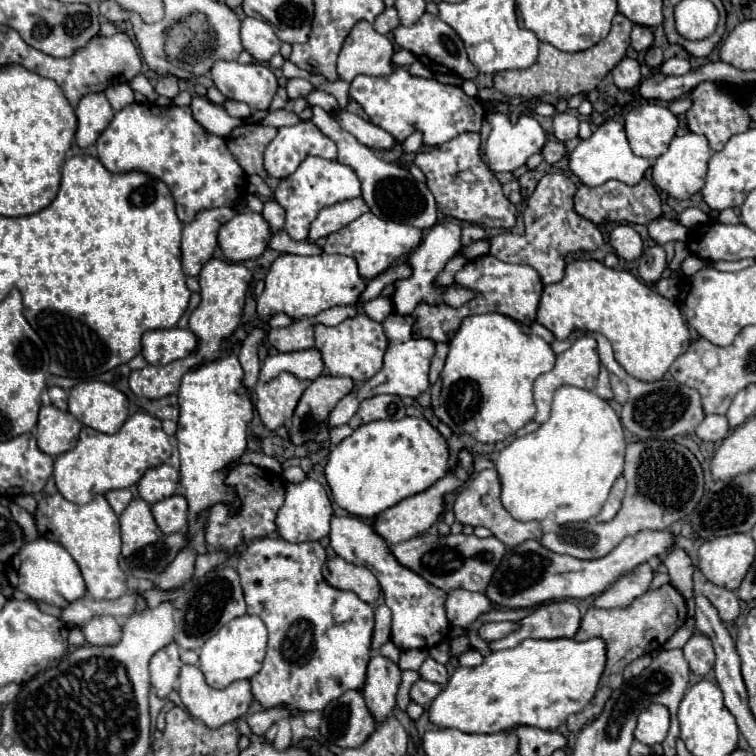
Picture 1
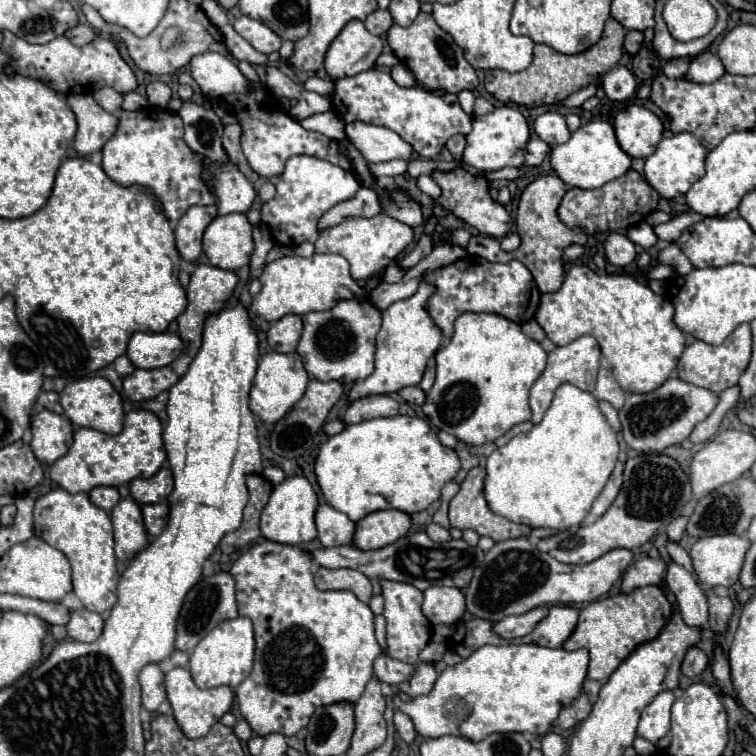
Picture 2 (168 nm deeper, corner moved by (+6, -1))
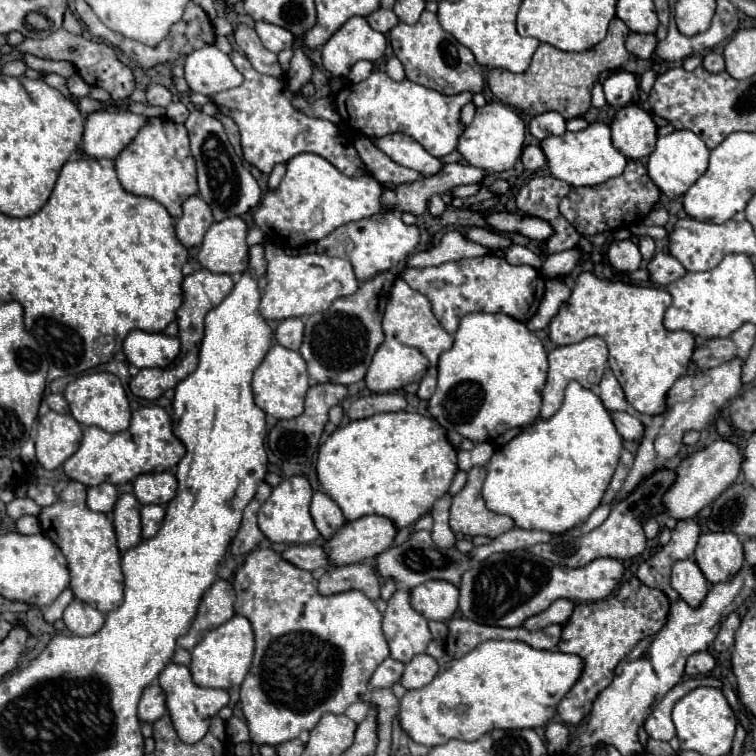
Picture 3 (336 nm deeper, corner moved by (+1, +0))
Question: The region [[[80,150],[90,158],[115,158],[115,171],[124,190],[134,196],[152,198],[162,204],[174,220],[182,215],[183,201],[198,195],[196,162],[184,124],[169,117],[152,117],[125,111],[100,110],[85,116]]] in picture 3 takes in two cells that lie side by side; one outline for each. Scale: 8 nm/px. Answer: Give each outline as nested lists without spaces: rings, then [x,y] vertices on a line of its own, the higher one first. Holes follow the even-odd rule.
[[[100,110],[85,116],[84,134],[80,150],[90,158],[117,158],[141,128],[149,122],[148,116],[125,111]]]
[[[152,117],[134,140],[115,158],[115,171],[124,190],[134,196],[152,198],[162,204],[174,220],[182,215],[183,201],[198,195],[196,162],[184,124],[169,117]]]

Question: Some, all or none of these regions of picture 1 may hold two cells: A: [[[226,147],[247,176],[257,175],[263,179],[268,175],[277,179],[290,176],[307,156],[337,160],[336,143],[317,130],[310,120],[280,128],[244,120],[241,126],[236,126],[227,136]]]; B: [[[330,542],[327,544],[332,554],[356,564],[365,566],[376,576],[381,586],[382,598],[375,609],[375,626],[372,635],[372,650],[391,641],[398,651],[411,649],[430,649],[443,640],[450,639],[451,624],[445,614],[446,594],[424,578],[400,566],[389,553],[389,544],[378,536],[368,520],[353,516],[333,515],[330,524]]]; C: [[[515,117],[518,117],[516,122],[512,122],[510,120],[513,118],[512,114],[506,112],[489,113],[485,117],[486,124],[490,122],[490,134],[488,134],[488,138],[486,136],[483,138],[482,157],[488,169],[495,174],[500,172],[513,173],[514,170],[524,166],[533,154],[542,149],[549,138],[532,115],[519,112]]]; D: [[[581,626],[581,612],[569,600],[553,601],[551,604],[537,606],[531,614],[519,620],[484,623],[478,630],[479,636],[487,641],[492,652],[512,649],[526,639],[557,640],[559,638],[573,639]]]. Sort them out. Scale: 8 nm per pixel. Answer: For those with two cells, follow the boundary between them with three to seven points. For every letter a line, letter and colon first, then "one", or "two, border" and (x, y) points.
A: two, border (277, 128), (275, 136), (263, 150), (263, 168), (268, 174)
B: two, border (381, 601), (390, 610), (391, 640)
C: one
D: two, border (519, 622), (518, 626), (510, 633), (498, 639), (487, 641)

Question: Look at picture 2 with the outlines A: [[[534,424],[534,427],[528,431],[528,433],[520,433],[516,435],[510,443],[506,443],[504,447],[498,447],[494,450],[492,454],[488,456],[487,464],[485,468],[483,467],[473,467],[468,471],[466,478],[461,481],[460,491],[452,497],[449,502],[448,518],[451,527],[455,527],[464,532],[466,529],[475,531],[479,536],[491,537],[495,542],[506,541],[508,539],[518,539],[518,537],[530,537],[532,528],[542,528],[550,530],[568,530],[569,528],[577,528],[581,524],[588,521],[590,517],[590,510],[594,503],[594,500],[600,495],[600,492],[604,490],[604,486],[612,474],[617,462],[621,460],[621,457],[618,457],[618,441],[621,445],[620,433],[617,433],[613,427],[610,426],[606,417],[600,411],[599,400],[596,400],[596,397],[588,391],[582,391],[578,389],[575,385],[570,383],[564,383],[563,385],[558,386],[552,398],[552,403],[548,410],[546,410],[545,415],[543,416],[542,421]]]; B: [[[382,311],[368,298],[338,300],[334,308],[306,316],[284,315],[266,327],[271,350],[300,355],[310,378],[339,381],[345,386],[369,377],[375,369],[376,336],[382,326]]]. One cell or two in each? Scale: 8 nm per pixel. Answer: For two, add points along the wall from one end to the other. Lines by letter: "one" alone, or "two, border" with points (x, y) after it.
A: two, border (485, 468), (482, 490), (487, 506), (493, 512), (514, 522), (527, 524), (531, 528)
B: two, border (302, 316), (303, 329), (297, 342), (297, 351)

